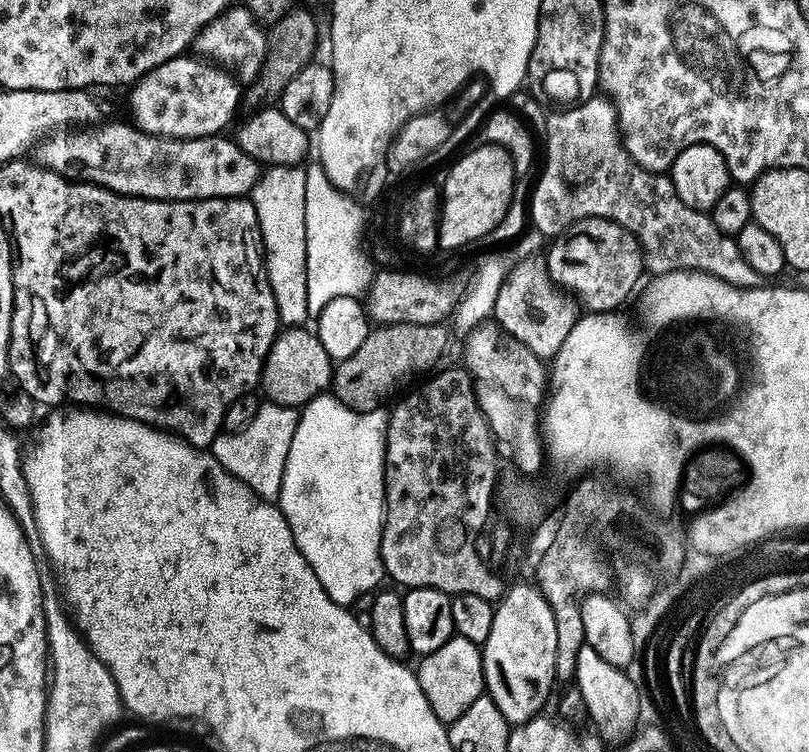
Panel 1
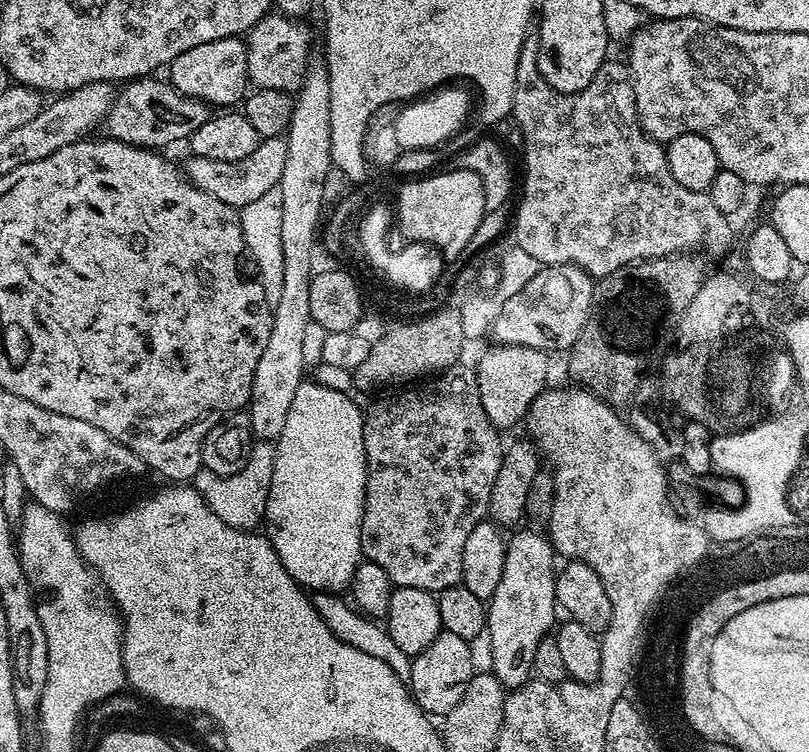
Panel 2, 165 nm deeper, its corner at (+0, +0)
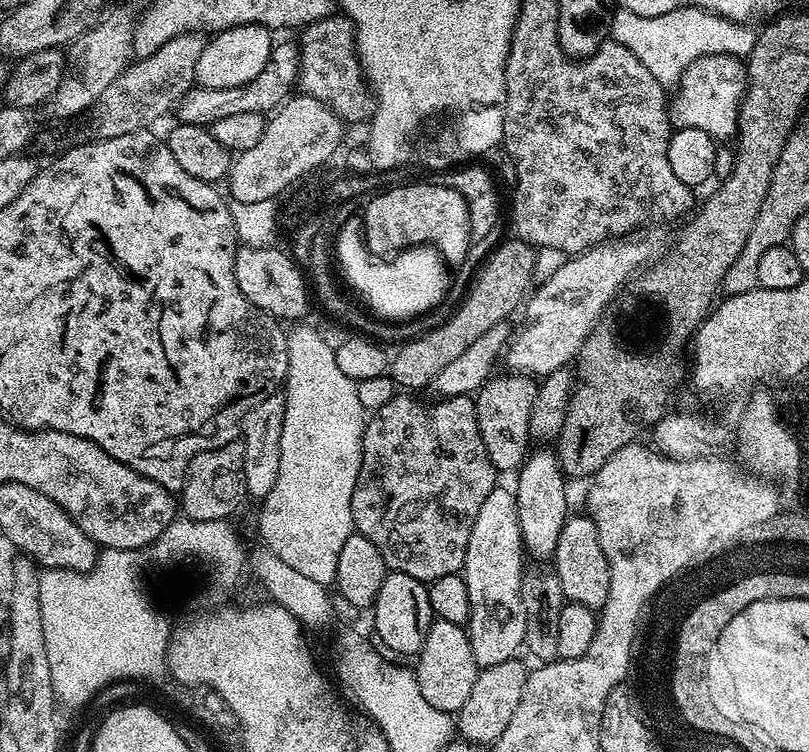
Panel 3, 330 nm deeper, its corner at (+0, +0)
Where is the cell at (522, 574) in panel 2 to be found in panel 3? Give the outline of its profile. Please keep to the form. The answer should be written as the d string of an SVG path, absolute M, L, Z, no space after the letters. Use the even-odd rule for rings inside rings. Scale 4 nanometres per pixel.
M533 451L518 469L515 477L514 495L518 506L518 526L522 530L524 551L533 561L544 562L555 557L558 546L558 534L562 534L562 526L568 521L568 492L564 489L566 477L556 461L555 451Z

